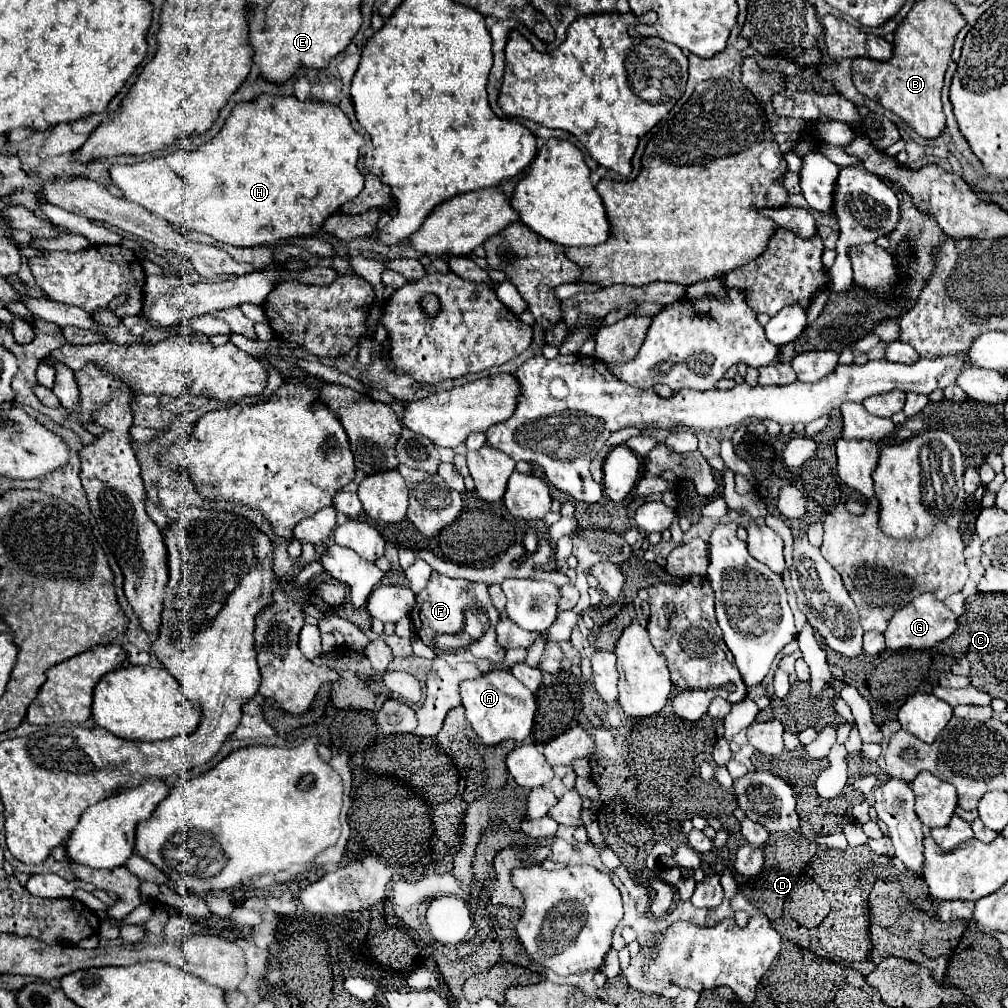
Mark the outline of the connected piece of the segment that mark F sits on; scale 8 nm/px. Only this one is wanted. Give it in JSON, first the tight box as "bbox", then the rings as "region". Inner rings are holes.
{"bbox":[410,571,504,665],"region":[[[434,571],[430,585],[426,589],[422,589],[422,593],[416,595],[416,605],[410,613],[410,619],[414,623],[416,635],[420,637],[420,633],[422,633],[422,641],[450,665],[458,665],[462,661],[476,663],[480,659],[500,663],[504,659],[504,651],[496,643],[496,625],[500,621],[500,611],[494,609],[484,583],[472,583],[466,579],[450,579],[450,577],[444,577]],[[468,611],[484,613],[488,617],[488,625],[476,641],[474,639],[470,641],[470,637],[464,633],[464,619],[466,619]]]}

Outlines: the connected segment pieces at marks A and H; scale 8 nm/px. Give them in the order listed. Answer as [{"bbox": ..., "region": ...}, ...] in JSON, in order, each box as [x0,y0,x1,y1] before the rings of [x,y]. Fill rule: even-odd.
[{"bbox":[460,669,538,745],"region":[[[496,669],[484,677],[464,681],[460,685],[460,695],[462,705],[466,709],[466,719],[470,721],[470,725],[474,727],[476,735],[482,739],[484,745],[498,745],[506,739],[522,743],[524,739],[530,737],[534,727],[534,715],[538,709],[536,697],[510,671]]]},{"bbox":[108,95,364,247],"region":[[[258,95],[252,101],[236,103],[220,133],[196,151],[179,150],[148,161],[112,165],[108,173],[112,185],[120,189],[126,201],[142,205],[170,225],[192,233],[206,233],[224,245],[256,247],[280,239],[314,235],[328,215],[358,197],[364,187],[364,177],[356,169],[362,145],[364,137],[352,129],[344,111],[332,103]]]}]

